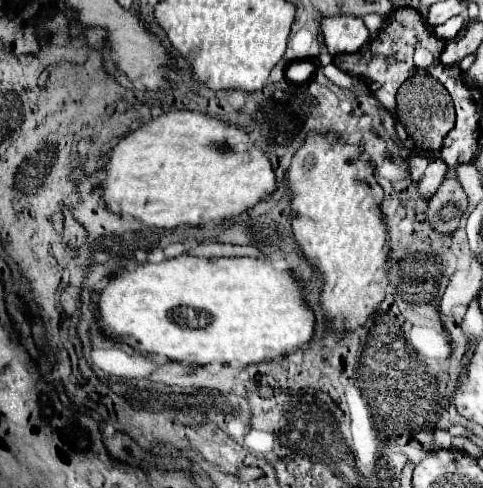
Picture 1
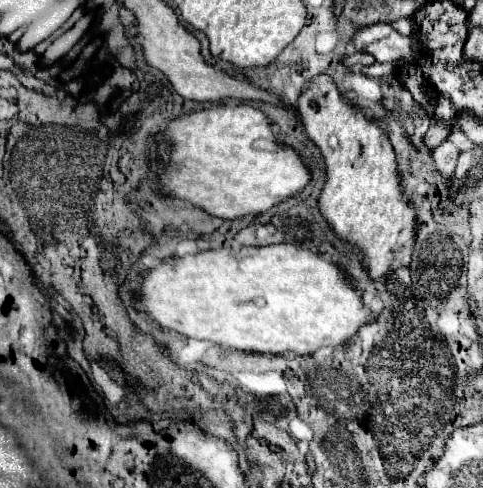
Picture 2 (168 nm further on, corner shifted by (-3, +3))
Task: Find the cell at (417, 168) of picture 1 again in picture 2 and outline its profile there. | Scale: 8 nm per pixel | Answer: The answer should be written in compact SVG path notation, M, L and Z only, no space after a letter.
M435 121L429 127L429 131L425 133L425 145L427 145L427 149L431 149L431 151L437 149L445 141L445 137L449 135L449 131L451 131L451 125L441 123L441 121Z

